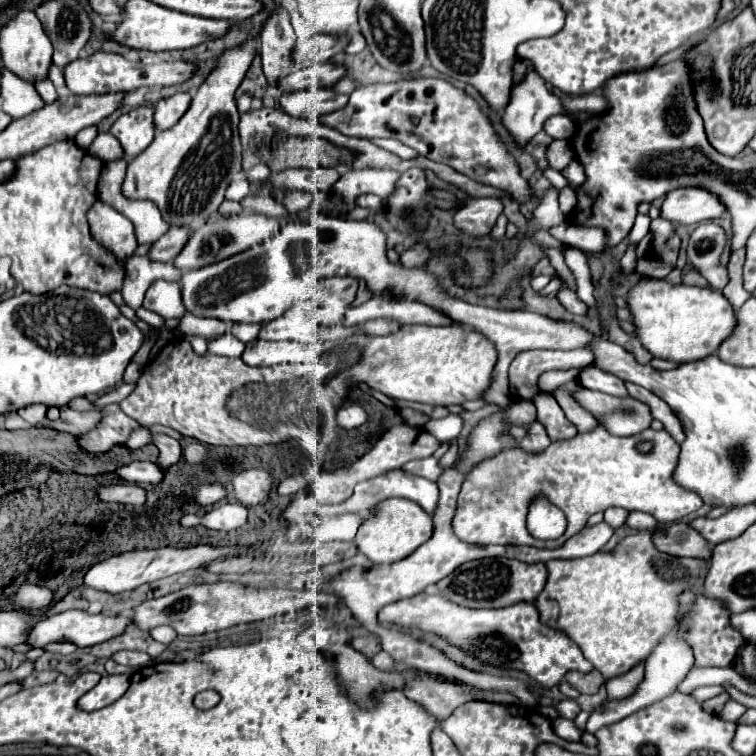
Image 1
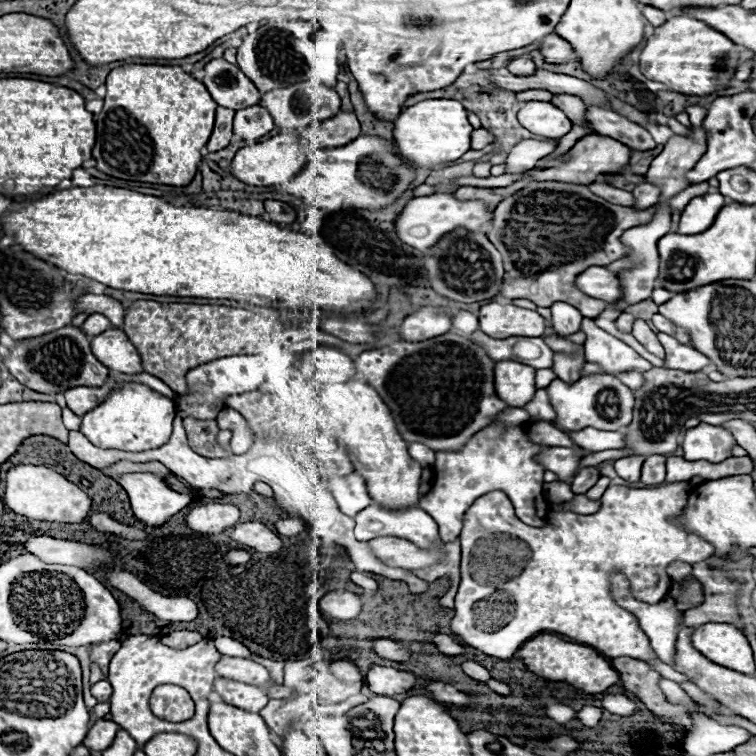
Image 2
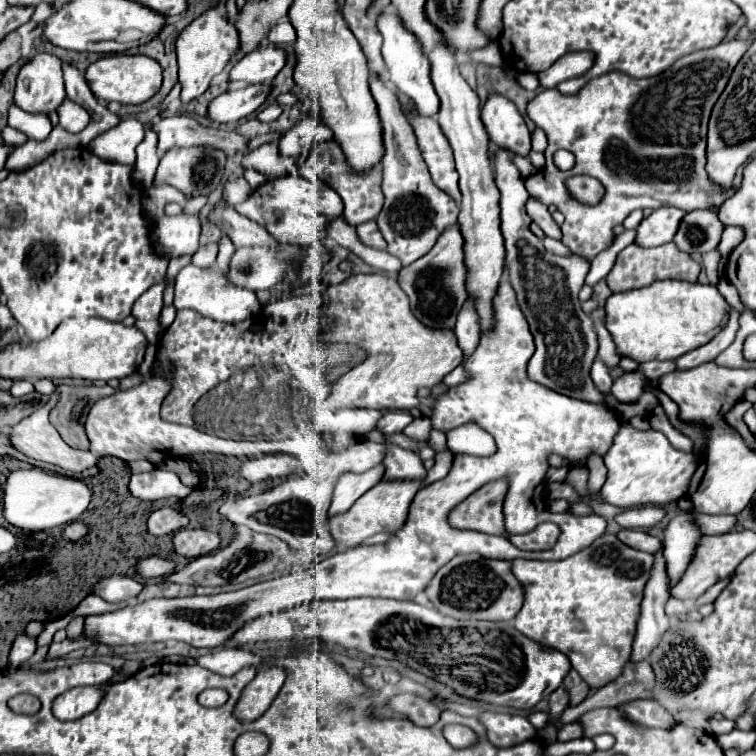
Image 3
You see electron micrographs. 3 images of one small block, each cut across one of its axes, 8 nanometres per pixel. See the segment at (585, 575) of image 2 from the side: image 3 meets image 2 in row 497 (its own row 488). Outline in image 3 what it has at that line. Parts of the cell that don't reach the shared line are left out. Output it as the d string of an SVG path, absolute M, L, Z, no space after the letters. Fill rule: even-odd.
M624 422L606 454L606 466L608 480L602 486L604 500L620 508L630 508L640 504L676 502L688 492L690 480L698 468L698 458L694 454L676 450L668 438L656 430L642 432ZM504 480L490 482L482 486L476 494L468 496L456 510L450 514L450 522L462 530L478 530L478 532L504 532L504 516L502 516L502 502L508 484Z

